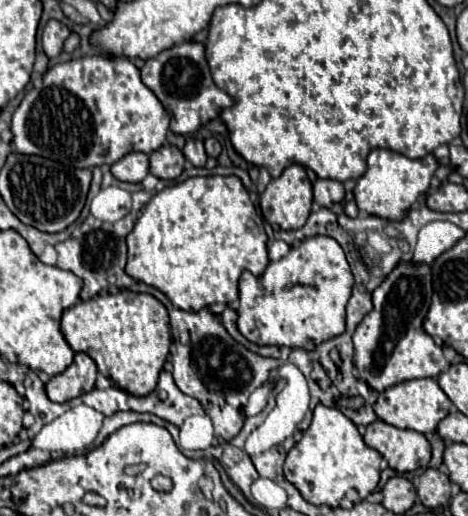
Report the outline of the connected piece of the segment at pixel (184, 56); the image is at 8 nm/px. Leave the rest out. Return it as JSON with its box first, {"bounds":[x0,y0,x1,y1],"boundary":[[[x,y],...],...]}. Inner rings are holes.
{"bounds":[142,42,236,134],"boundary":[[[182,42],[172,48],[162,50],[158,56],[148,58],[142,68],[142,82],[156,94],[162,106],[170,112],[172,124],[170,130],[174,134],[194,134],[210,120],[220,118],[222,110],[230,108],[236,100],[222,92],[210,74],[210,66],[206,60],[206,46],[202,42]]]}

